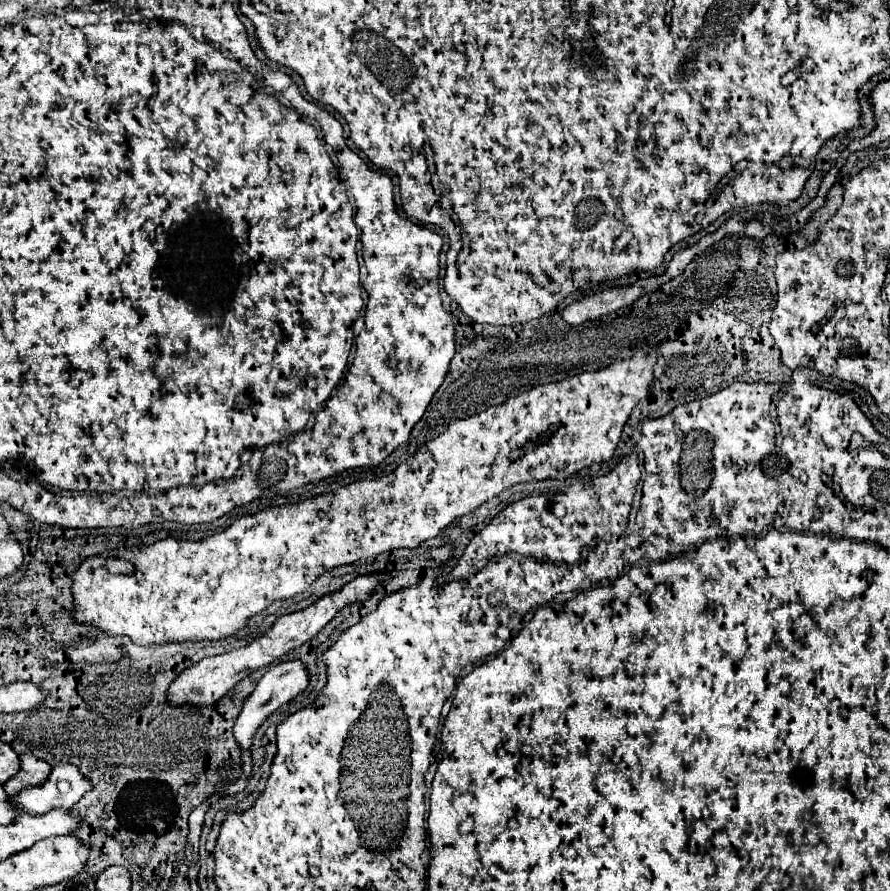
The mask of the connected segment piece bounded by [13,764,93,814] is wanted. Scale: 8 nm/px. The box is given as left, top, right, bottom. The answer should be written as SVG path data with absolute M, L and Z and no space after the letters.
M61 764L53 768L45 784L35 788L25 788L17 796L13 796L13 802L23 812L29 812L29 814L43 814L43 812L49 812L51 808L69 810L91 788L93 788L91 780L85 780L85 776L81 776L75 764Z

